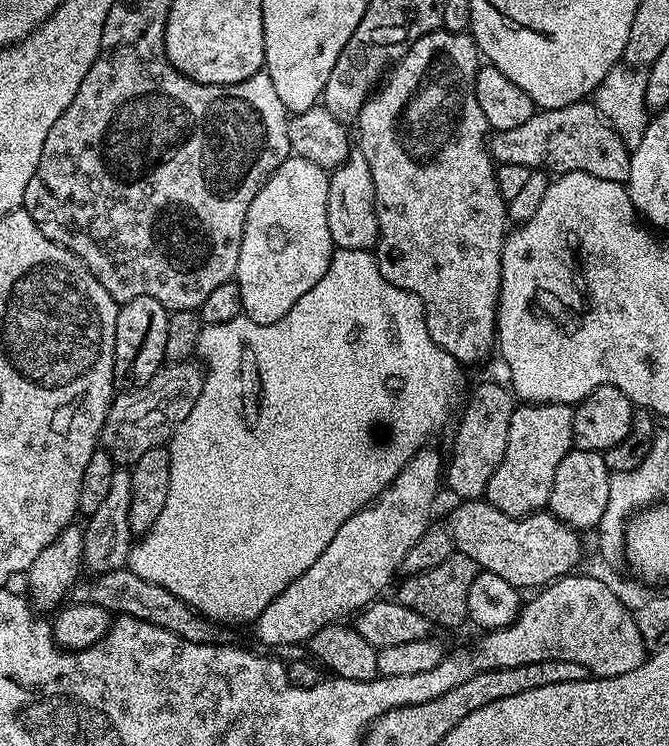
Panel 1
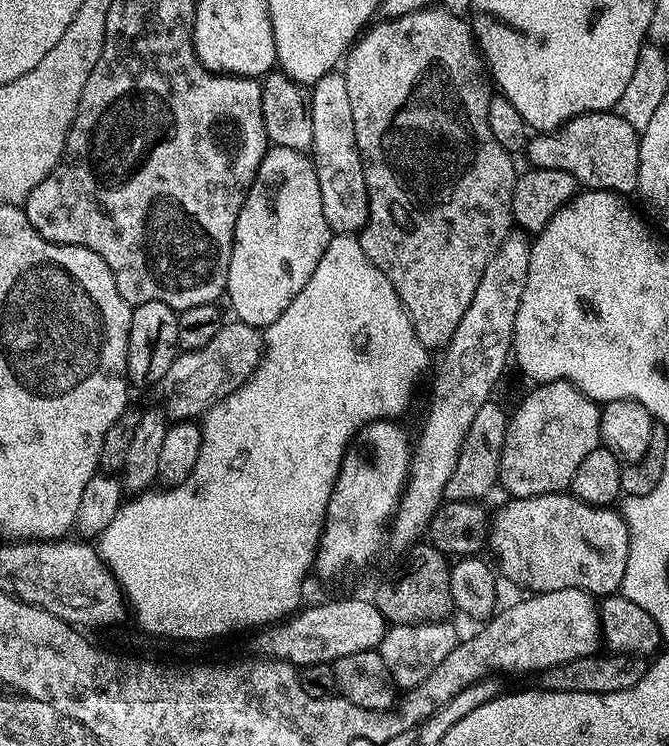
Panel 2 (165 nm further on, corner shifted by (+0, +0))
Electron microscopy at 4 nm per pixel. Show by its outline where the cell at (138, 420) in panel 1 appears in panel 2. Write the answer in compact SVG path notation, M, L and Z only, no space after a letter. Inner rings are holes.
M239 322L225 323L224 328L214 334L214 339L206 342L206 346L193 352L181 351L177 355L162 381L162 388L172 392L166 403L167 411L176 420L203 417L209 408L213 408L219 400L225 400L234 389L241 388L252 377L263 355L261 329Z

